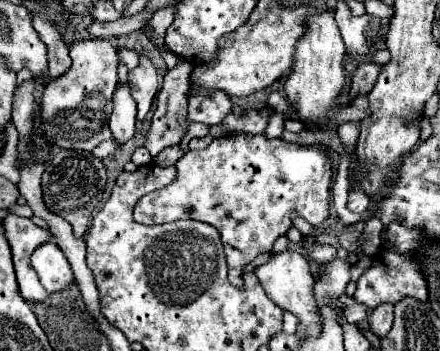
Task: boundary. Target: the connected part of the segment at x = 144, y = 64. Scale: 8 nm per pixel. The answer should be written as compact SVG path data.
M140 56L140 66L132 72L128 72L128 80L130 80L130 86L132 86L132 96L138 104L138 120L144 122L150 106L152 106L152 100L158 92L158 76L156 76L156 68L154 64Z

